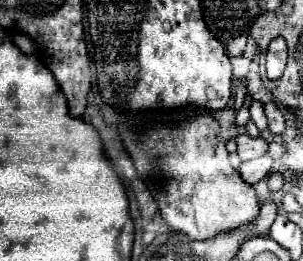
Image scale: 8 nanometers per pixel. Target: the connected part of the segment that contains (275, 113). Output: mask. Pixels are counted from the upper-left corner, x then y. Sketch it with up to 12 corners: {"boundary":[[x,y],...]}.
{"boundary":[[266,103],[270,133],[282,135],[284,115],[274,103]]}

